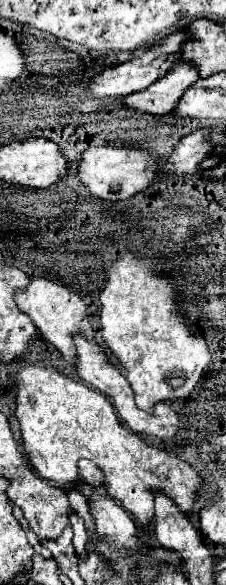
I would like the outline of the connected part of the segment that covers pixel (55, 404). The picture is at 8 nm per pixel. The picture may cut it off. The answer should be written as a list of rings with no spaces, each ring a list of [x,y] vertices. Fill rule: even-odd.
[[[42,363],[22,367],[16,381],[16,419],[24,439],[22,447],[30,457],[30,465],[42,479],[64,489],[78,487],[82,485],[78,461],[90,459],[104,473],[106,493],[112,499],[118,499],[142,527],[150,527],[154,523],[152,491],[162,491],[180,507],[182,513],[192,513],[196,493],[202,485],[198,473],[180,457],[150,447],[140,435],[128,431],[128,427],[118,421],[112,403],[102,393],[86,387],[84,383],[76,383]]]

